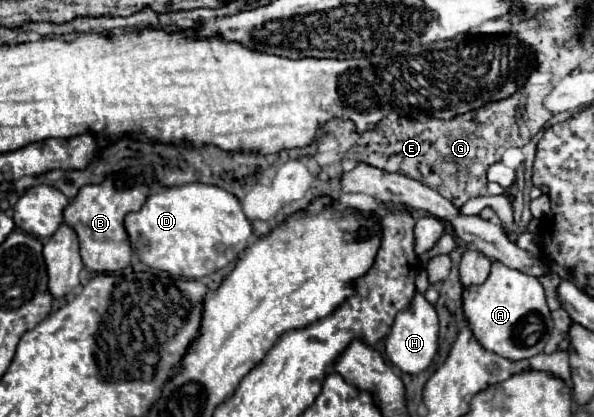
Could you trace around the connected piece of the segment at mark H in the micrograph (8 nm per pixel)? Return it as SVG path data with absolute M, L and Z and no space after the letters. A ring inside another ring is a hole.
M415 295L411 307L407 311L401 311L395 317L395 323L391 327L391 333L385 339L385 355L403 373L421 373L429 367L437 353L437 337L439 337L439 317L435 313L435 307L425 301L423 295Z

